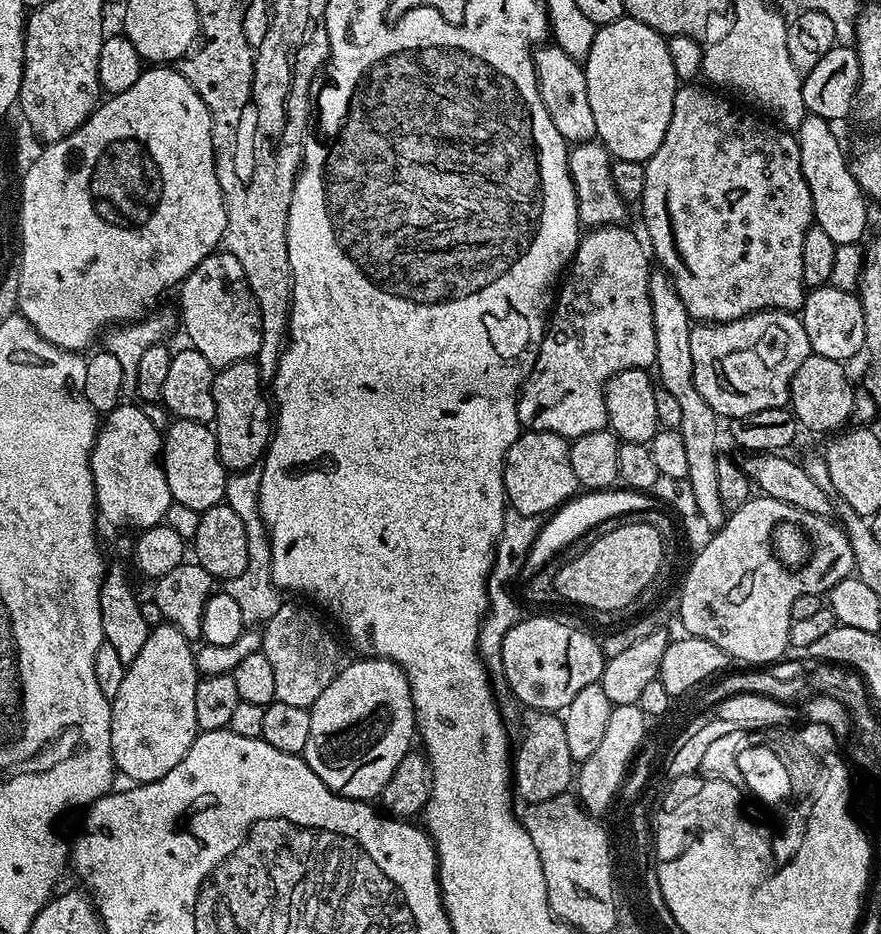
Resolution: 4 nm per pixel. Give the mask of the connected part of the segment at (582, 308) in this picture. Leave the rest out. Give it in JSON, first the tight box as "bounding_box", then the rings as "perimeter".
{"bounding_box":[516,224,656,442],"perimeter":[[[605,224],[602,228],[593,228],[585,231],[580,238],[580,245],[576,247],[576,254],[572,257],[570,267],[563,277],[558,288],[558,295],[554,300],[554,307],[550,312],[550,319],[544,329],[544,337],[538,350],[538,358],[534,362],[532,372],[524,382],[524,387],[520,389],[519,396],[516,397],[516,413],[520,419],[521,429],[529,432],[553,432],[564,437],[571,442],[577,440],[582,434],[594,434],[598,430],[608,428],[608,415],[606,414],[606,402],[604,401],[604,388],[608,385],[608,380],[615,372],[630,370],[631,368],[651,369],[656,362],[656,343],[654,342],[654,310],[650,306],[650,278],[652,272],[648,268],[650,264],[650,252],[645,241],[640,240],[620,224]]]}

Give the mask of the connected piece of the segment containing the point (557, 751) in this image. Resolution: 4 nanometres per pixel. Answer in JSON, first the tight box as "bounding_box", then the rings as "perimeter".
{"bounding_box":[514,710,574,805],"perimeter":[[[528,710],[523,716],[524,737],[520,740],[520,749],[514,752],[515,795],[519,799],[521,796],[525,805],[565,795],[574,784],[574,761],[566,742],[563,719],[557,713],[543,710]]]}

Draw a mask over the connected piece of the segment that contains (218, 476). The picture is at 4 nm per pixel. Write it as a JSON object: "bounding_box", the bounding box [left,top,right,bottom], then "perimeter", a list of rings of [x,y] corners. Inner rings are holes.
{"bounding_box":[162,419,229,513],"perimeter":[[[173,419],[162,432],[162,463],[175,503],[202,513],[224,500],[229,473],[220,461],[216,433],[209,425]]]}

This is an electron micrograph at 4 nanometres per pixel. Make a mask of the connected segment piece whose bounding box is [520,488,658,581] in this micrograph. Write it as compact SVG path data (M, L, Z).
M611 488L603 490L588 490L574 496L554 512L542 525L530 555L522 566L520 577L523 581L535 579L558 552L571 547L582 534L590 529L599 527L604 521L612 517L621 516L622 513L643 514L644 511L657 507L657 500L649 493L635 492L632 489Z

